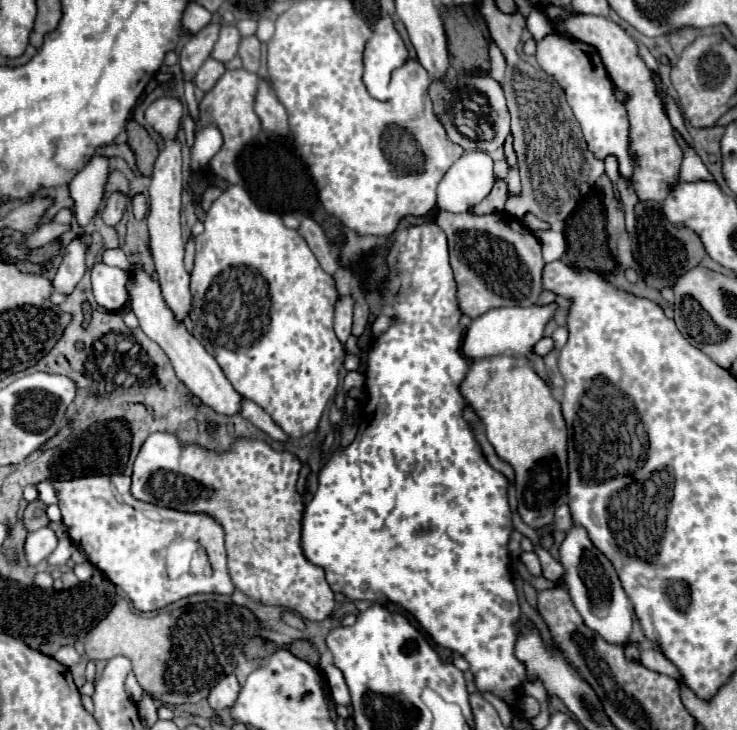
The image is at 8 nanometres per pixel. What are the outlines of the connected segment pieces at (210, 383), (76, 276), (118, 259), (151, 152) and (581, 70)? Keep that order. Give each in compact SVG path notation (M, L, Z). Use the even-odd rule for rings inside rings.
M136 269L136 273L130 275L128 279L128 295L130 295L130 303L132 303L132 311L136 313L142 331L156 341L164 353L170 357L172 367L178 375L178 379L208 407L212 407L218 413L224 415L234 415L240 413L240 393L232 387L232 383L226 379L226 375L222 373L220 365L216 363L216 359L202 347L202 343L186 329L184 321L178 321L172 311L168 309L168 305L164 303L164 297L160 293L160 285L156 281L152 281L152 277L148 273L144 273L142 269Z
M80 239L72 241L66 247L66 255L62 265L56 271L56 277L52 281L54 291L62 293L62 295L70 295L74 291L74 287L78 285L78 281L82 279L86 271L86 263L84 263L84 245Z
M110 249L110 251L104 251L102 261L104 261L106 265L116 265L116 267L120 267L122 271L126 271L126 273L130 275L130 263L128 263L126 255L122 253L122 249Z
M134 119L128 121L126 133L128 133L128 145L130 145L130 149L134 151L134 157L136 157L136 165L140 169L140 173L148 177L152 173L154 161L158 157L158 145L146 133L146 129L140 127Z
M552 33L538 41L536 59L540 67L552 75L560 87L566 93L568 105L572 107L572 113L576 121L580 123L580 129L584 133L584 139L588 143L588 149L598 157L604 159L606 155L616 155L620 161L620 175L632 177L632 157L628 153L628 115L626 107L616 101L612 93L612 81L600 61L600 55L594 47L572 41L560 33Z

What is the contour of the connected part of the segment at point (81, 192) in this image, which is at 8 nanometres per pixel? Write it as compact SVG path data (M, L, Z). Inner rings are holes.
M94 157L90 163L76 173L70 183L70 195L74 199L72 213L80 225L88 225L98 213L102 193L108 181L108 157Z

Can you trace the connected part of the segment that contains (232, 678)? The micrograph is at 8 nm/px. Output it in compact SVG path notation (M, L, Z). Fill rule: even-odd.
M226 675L216 687L212 687L210 691L210 707L232 707L236 701L236 695L240 691L240 683L236 679L236 675Z

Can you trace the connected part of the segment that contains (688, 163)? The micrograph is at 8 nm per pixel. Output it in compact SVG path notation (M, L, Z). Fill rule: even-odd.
M674 129L674 135L676 135L676 141L678 141L678 145L682 147L682 153L684 153L680 179L682 179L682 181L712 181L714 177L708 173L708 169L706 169L704 163L700 161L696 149L690 147L676 129Z

